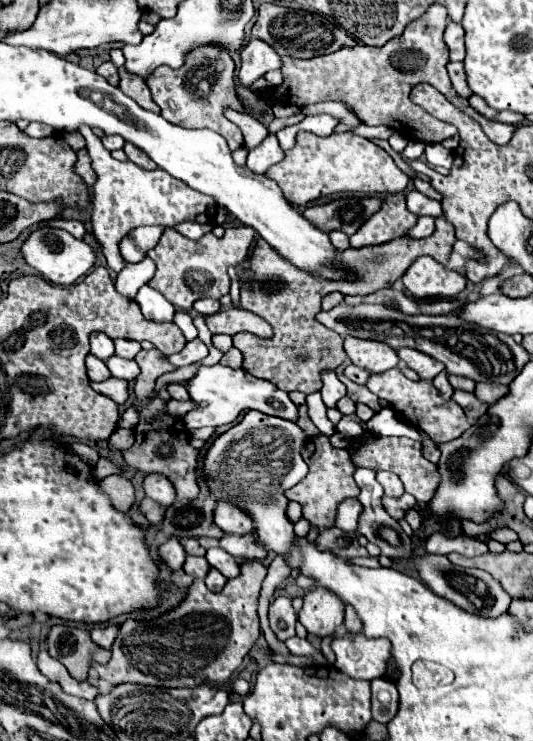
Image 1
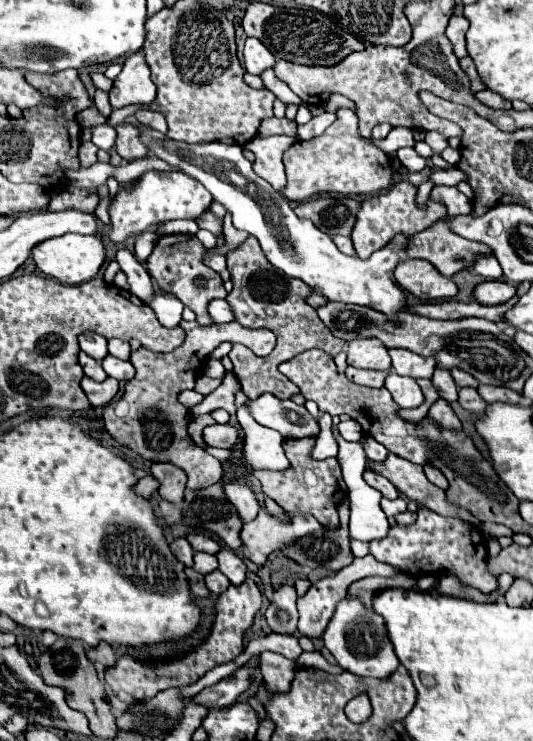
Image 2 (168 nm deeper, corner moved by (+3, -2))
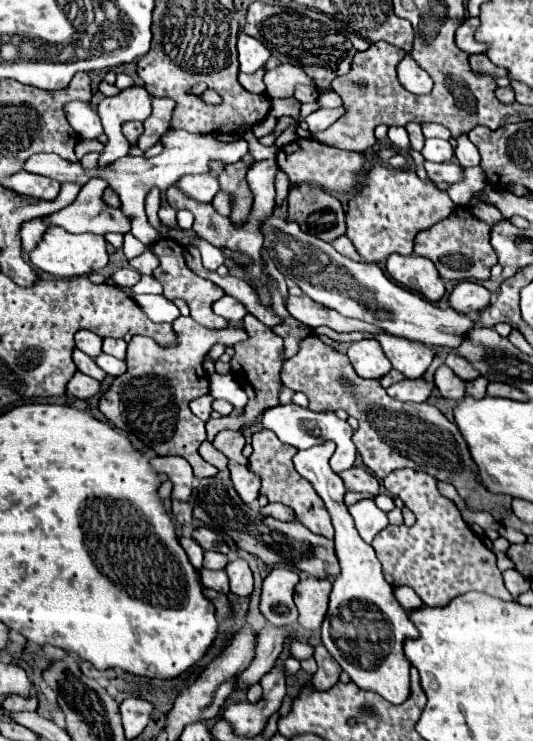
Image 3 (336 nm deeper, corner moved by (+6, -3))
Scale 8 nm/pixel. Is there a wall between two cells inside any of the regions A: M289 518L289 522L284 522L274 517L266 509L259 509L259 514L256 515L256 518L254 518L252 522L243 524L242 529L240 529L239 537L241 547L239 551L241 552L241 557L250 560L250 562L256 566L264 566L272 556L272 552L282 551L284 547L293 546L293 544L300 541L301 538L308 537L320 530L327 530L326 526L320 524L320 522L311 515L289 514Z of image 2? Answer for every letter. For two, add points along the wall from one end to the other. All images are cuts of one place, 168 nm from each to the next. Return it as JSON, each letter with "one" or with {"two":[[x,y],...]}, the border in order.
{"A":"one"}

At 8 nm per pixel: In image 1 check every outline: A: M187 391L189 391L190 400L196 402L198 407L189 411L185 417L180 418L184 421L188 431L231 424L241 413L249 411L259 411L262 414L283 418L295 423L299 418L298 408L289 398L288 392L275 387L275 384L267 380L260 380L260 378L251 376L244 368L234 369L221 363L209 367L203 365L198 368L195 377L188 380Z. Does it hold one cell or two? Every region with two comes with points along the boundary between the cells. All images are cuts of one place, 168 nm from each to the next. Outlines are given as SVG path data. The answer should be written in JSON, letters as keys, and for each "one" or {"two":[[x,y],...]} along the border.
{"A":"one"}

